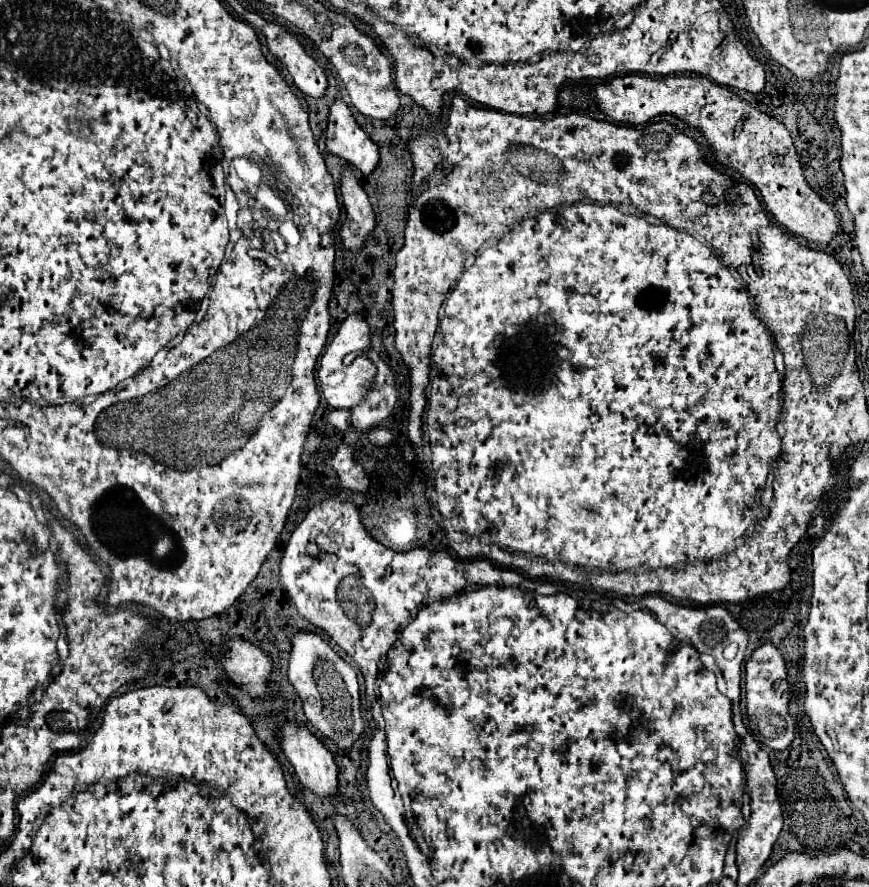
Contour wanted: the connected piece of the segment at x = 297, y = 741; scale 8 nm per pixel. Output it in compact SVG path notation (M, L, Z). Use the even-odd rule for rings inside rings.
M288 723L286 727L282 727L280 745L282 745L282 751L288 757L288 761L294 765L300 783L306 789L310 789L318 797L334 797L338 793L338 767L334 763L332 753L324 747L324 743L320 739L312 737L312 733L304 725Z

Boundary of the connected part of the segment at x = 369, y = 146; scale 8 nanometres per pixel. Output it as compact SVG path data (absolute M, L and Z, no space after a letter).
M340 99L330 105L326 147L332 155L342 157L366 177L380 161L378 145L360 129L346 103Z

